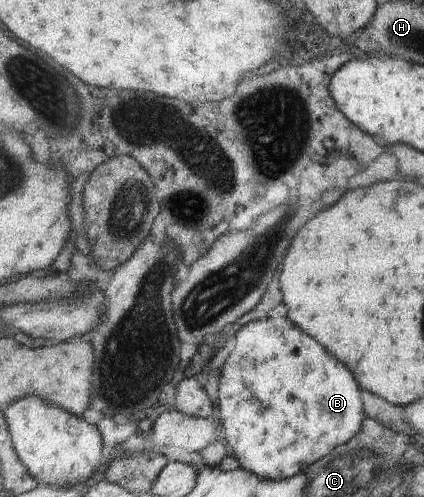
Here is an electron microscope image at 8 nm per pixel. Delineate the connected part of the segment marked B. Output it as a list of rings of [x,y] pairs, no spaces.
[[[288,317],[261,318],[239,329],[235,334],[235,347],[230,352],[221,369],[218,405],[224,428],[224,441],[234,451],[233,456],[239,461],[240,466],[253,472],[258,478],[262,478],[262,480],[280,480],[281,478],[293,476],[298,472],[308,470],[312,464],[316,464],[316,462],[328,456],[333,449],[343,445],[352,439],[353,436],[358,436],[360,430],[362,430],[362,424],[368,418],[368,413],[365,410],[365,402],[362,404],[362,398],[360,398],[360,388],[358,388],[354,376],[350,374],[350,370],[334,354],[330,354],[316,338],[308,336],[300,326],[296,326],[294,322],[290,322]]]

